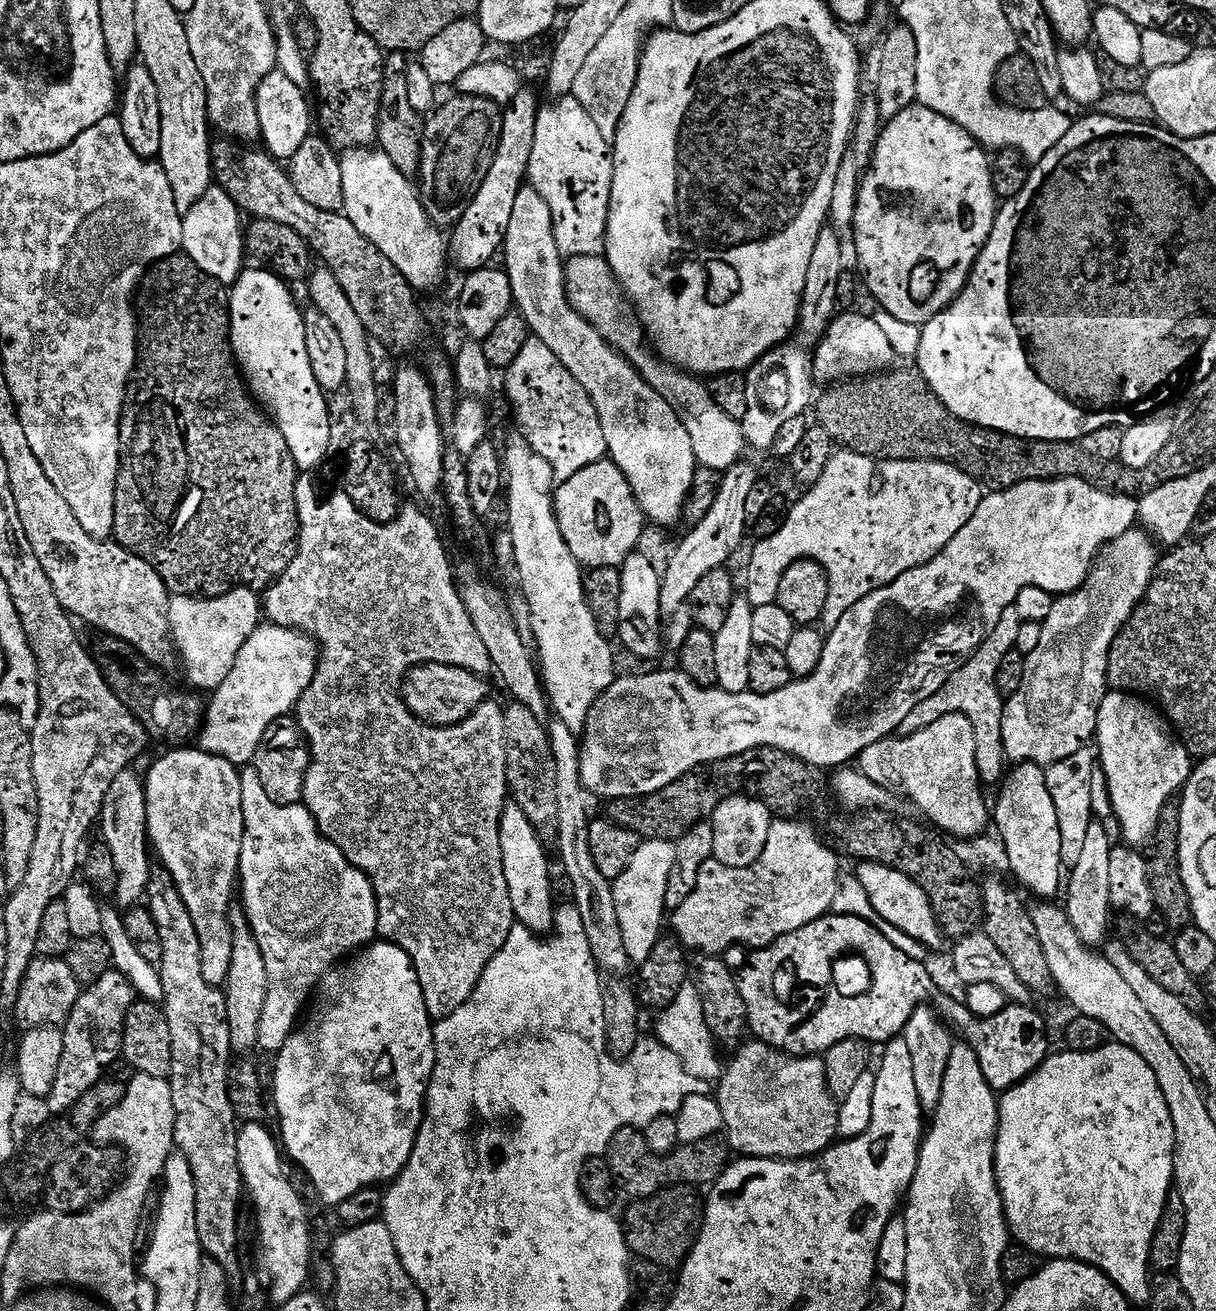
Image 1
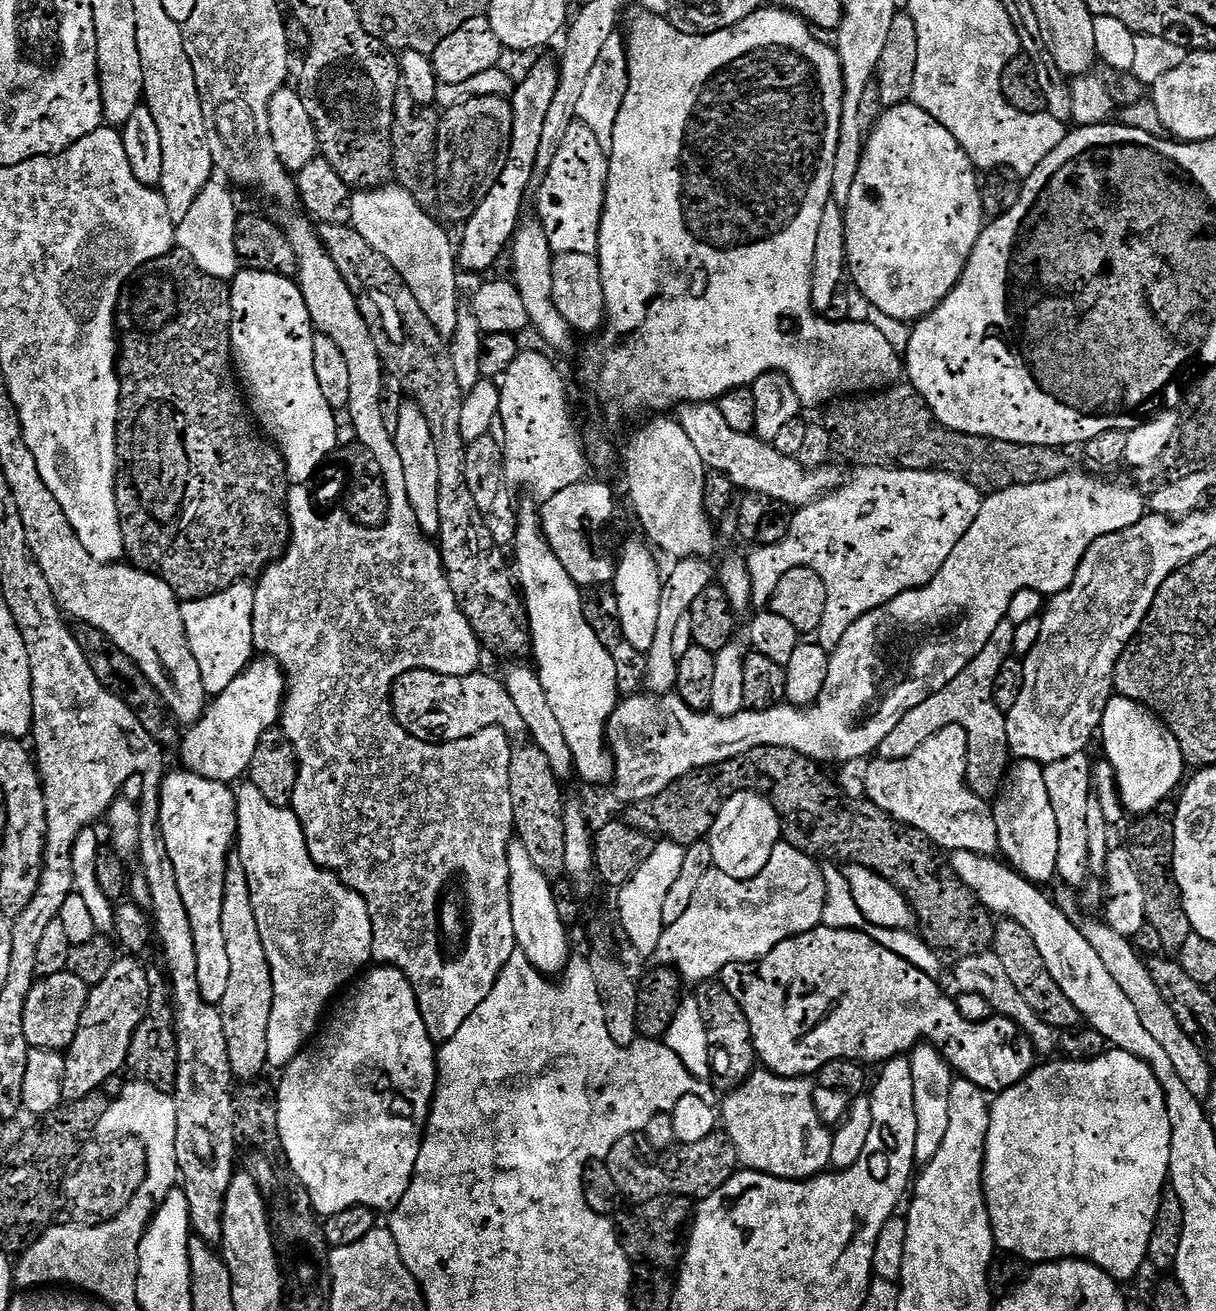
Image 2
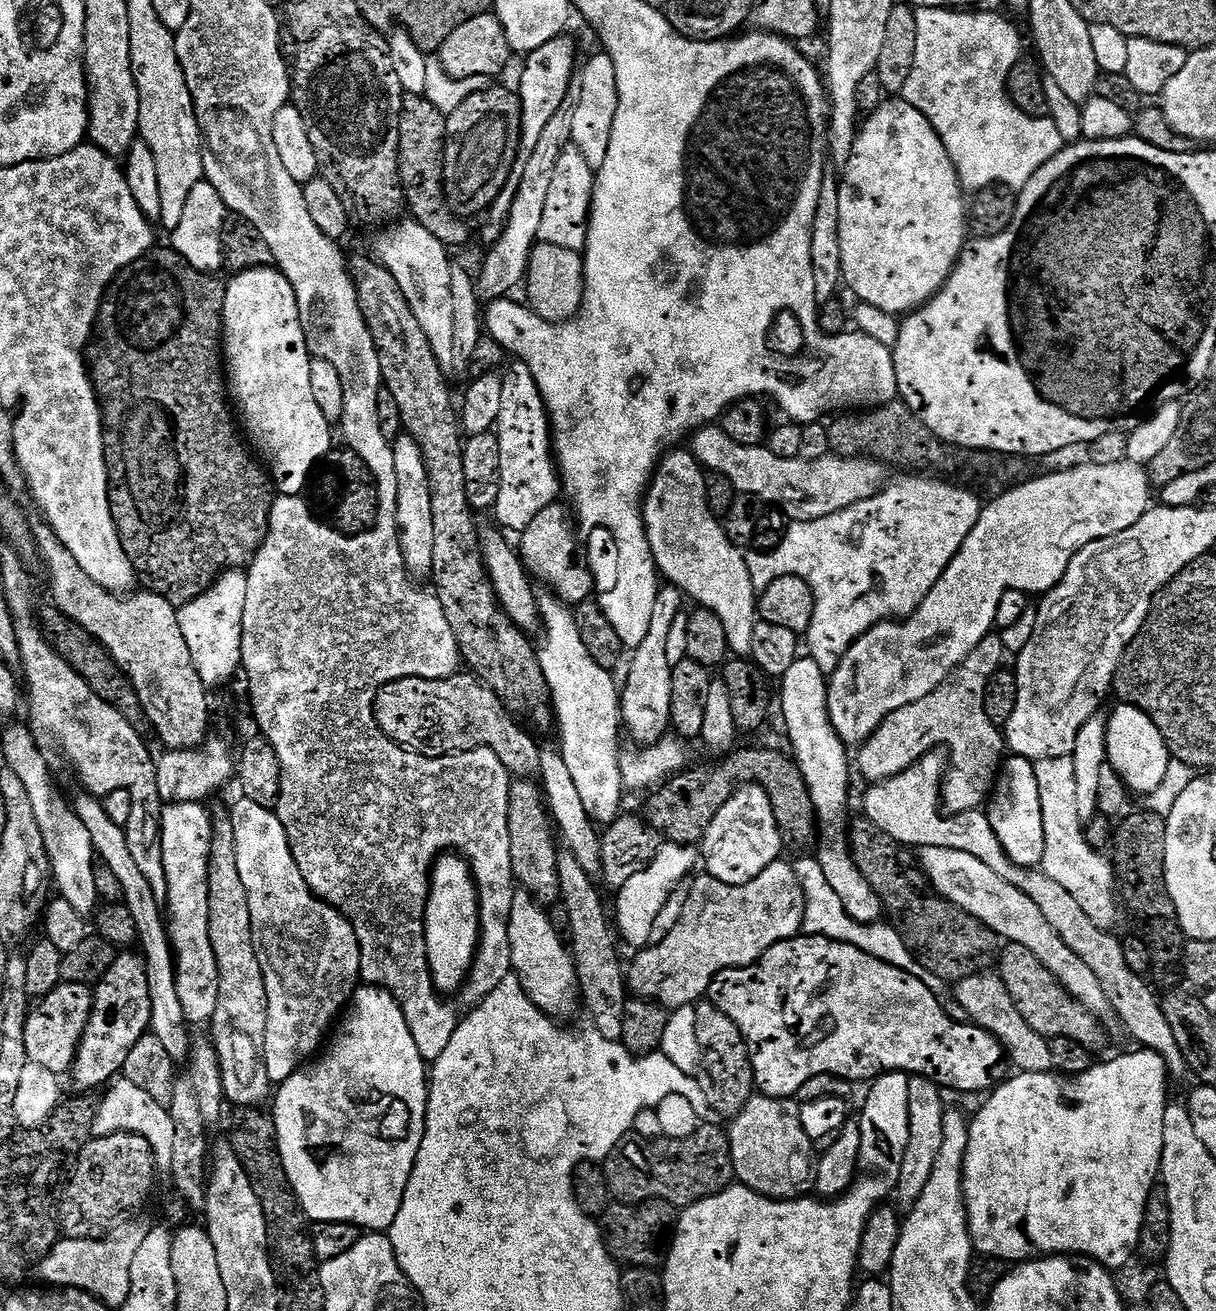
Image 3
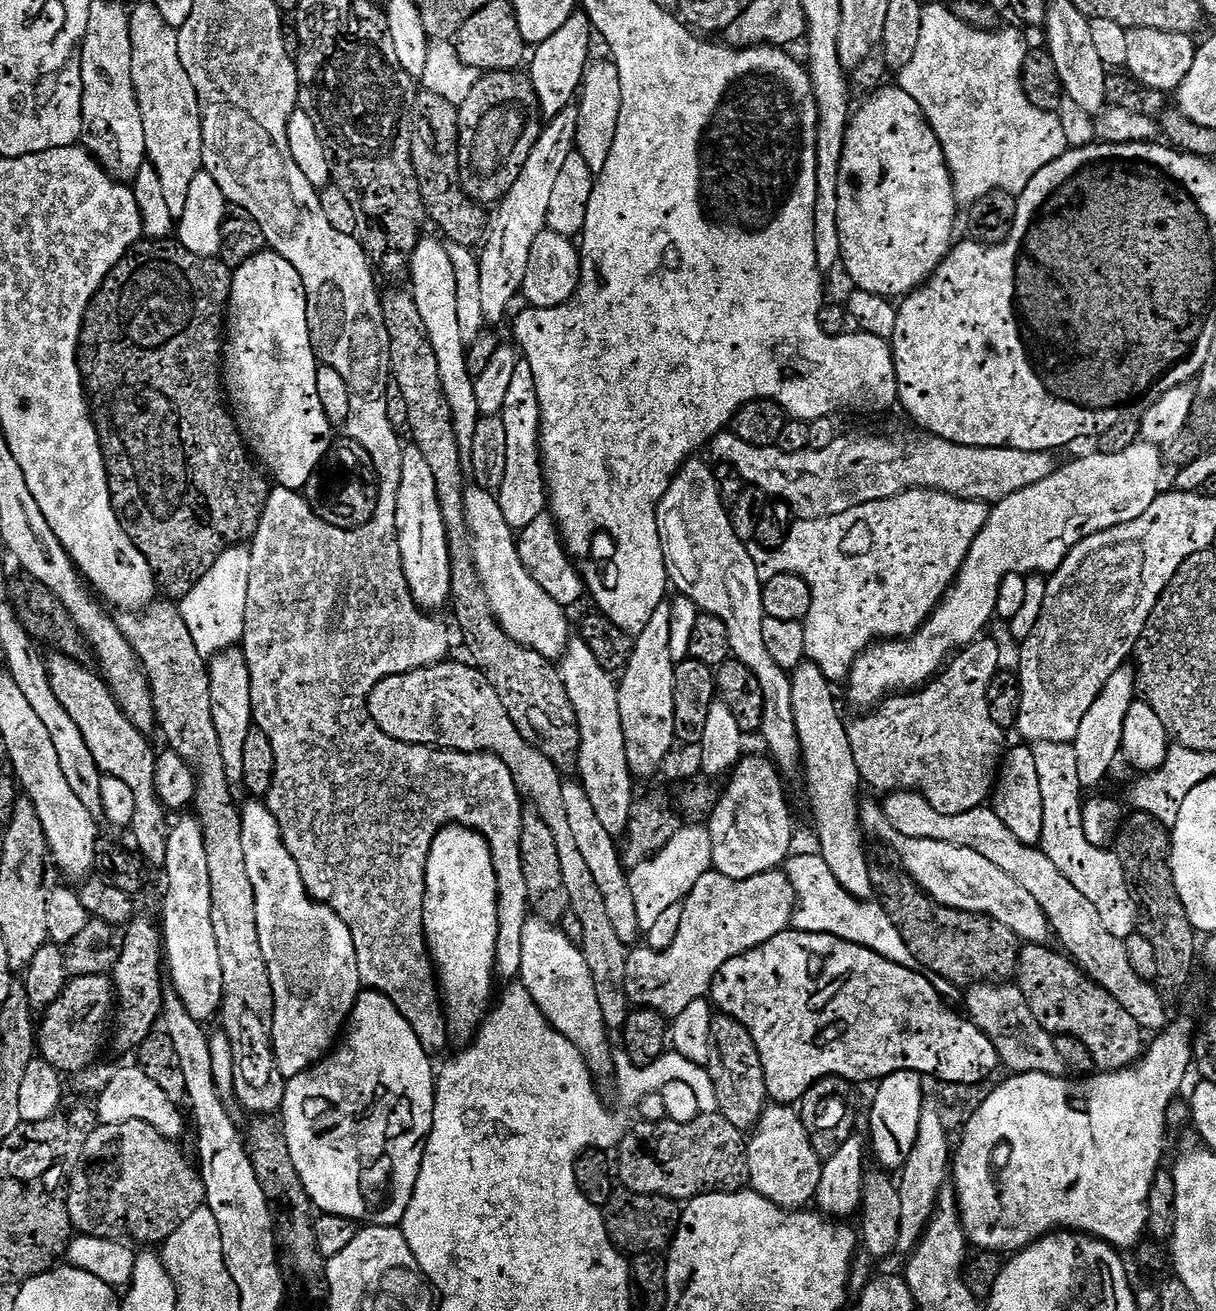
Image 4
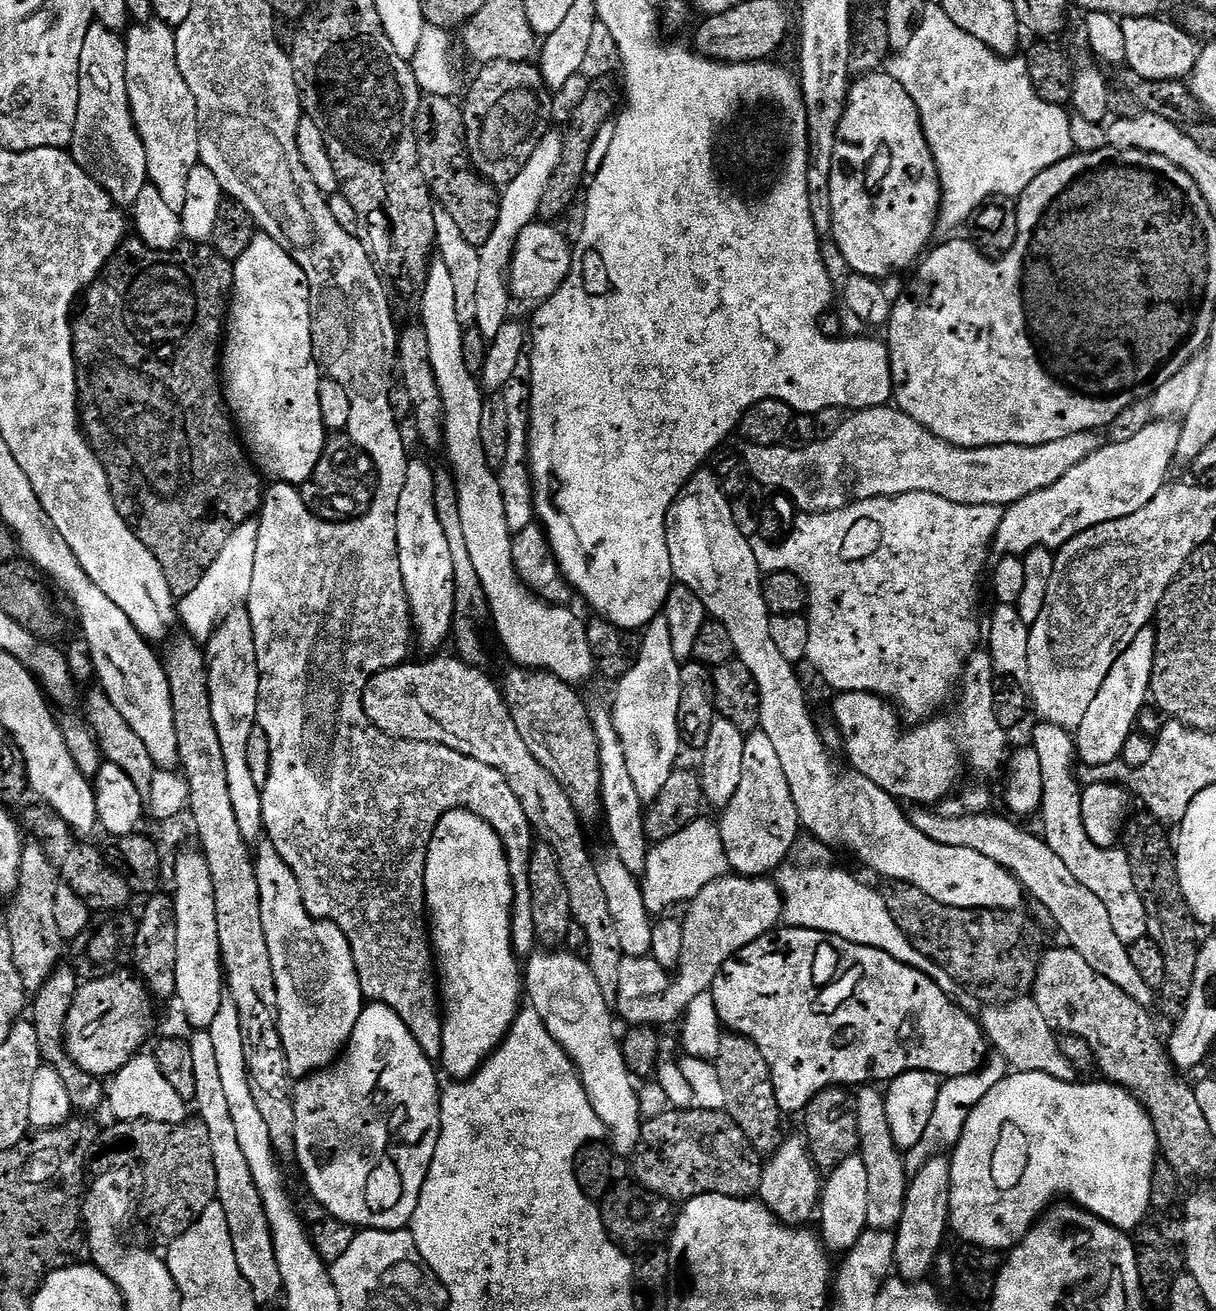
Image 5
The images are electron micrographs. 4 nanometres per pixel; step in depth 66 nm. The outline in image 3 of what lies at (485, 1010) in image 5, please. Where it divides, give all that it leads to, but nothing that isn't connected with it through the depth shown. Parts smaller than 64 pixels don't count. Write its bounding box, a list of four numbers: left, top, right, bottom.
[428,854,481,981]

